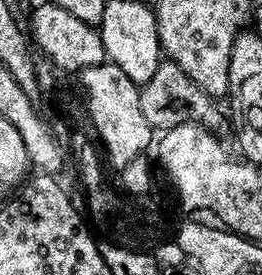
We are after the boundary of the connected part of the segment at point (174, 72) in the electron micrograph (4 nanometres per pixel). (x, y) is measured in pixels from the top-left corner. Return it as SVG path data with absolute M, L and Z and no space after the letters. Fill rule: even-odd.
M161 59L150 82L139 85L139 90L142 115L146 117L146 122L150 122L153 130L167 130L179 124L194 123L217 134L229 131L229 117L220 113L220 108L216 105L219 103L204 93L190 78L190 74L186 74L186 70L182 70L182 66L178 66L173 60Z

